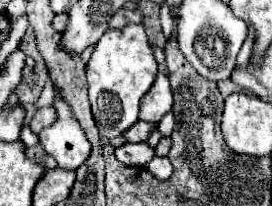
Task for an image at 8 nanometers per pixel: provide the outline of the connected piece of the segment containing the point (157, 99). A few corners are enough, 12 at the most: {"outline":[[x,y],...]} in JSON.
{"outline":[[157,74],[141,98],[139,120],[159,124],[173,106],[169,78]]}

